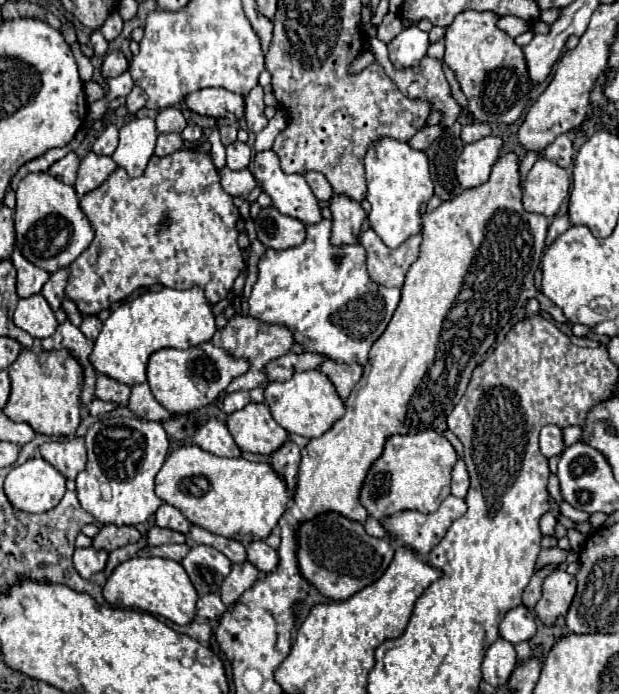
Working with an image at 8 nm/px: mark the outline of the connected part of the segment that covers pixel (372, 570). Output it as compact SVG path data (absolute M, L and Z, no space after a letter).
M324 514L314 518L312 522L306 522L298 530L298 564L302 576L318 588L320 594L332 598L332 600L348 600L354 596L358 590L374 584L390 566L394 558L394 546L388 540L382 538L372 538L364 532L364 526L352 520L346 520L340 514Z

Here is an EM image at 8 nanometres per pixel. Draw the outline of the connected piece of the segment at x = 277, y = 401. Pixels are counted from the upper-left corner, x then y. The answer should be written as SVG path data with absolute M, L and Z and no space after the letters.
M320 370L296 372L286 382L268 382L264 386L264 398L266 398L264 402L270 408L272 418L284 430L288 430L292 434L306 436L306 438L322 436L344 416L344 402L340 400L330 378Z

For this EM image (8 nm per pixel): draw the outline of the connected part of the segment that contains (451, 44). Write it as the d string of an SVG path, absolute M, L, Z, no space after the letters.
M462 12L446 28L444 62L454 72L468 104L468 120L512 124L528 106L532 82L524 52L514 40L496 26L494 12Z

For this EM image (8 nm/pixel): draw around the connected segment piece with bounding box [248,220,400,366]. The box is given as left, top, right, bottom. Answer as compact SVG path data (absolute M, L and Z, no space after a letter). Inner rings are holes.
M330 220L308 226L302 246L282 252L266 250L260 256L258 282L252 288L248 312L262 322L290 324L294 340L308 352L364 366L370 346L386 330L400 302L400 288L386 288L372 282L364 266L346 270L346 254L366 254L366 250L360 244L342 248L332 246L330 226ZM336 256L344 256L340 264Z

